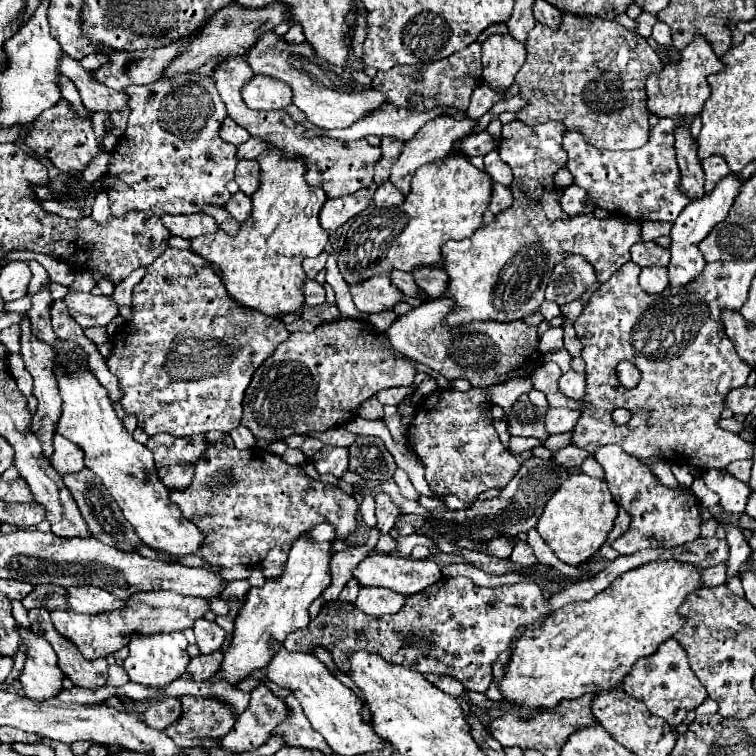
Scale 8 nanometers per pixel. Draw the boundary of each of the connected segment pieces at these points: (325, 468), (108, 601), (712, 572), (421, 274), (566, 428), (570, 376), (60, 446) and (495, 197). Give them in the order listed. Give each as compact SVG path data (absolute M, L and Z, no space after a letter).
M324 446L318 454L314 454L312 464L320 474L334 474L340 478L348 470L348 448Z
M76 586L68 588L68 606L74 612L84 614L104 614L108 610L122 610L126 608L126 600L116 598L94 586Z
M718 564L701 572L701 587L718 586L726 582L726 564Z
M424 268L424 270L414 270L412 276L414 276L416 284L424 292L428 292L430 298L440 298L448 288L448 274L444 270L428 270L428 268Z
M550 408L546 414L546 426L550 430L550 434L558 434L558 432L572 432L576 422L580 418L580 410L572 410L572 408Z
M568 370L560 378L560 392L572 400L580 400L584 396L584 374L576 370Z
M54 434L54 456L50 462L64 476L84 468L84 452L80 446L70 442L68 438Z
M492 184L490 212L492 214L500 214L508 206L512 206L512 192L510 192L510 188L508 186L502 186L502 184Z

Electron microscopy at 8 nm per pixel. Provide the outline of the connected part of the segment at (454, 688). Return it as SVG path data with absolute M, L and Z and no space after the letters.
M426 674L426 680L430 684L434 684L436 688L440 688L442 692L450 694L450 696L460 696L464 692L464 686L460 686L460 682L456 682L456 678L448 678L448 676L438 676L438 674Z

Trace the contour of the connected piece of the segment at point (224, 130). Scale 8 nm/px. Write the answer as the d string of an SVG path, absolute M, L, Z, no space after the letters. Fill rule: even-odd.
M226 118L226 120L222 122L220 136L222 136L224 140L228 140L230 144L234 144L234 146L238 146L238 144L242 144L242 142L246 142L246 140L250 138L250 134L248 134L242 126L238 126L232 118Z

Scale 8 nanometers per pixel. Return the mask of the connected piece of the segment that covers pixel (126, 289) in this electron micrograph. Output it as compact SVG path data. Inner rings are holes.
M146 268L144 270L134 270L124 282L120 282L112 294L112 298L116 300L116 304L120 306L120 316L126 318L126 322L132 320L132 288L144 278Z

